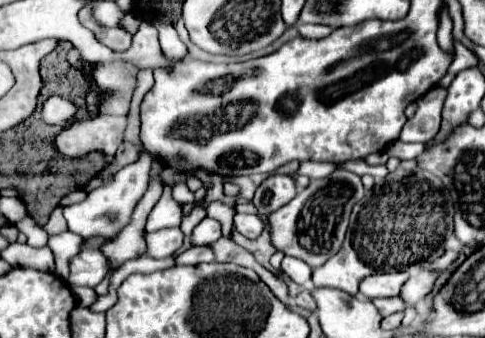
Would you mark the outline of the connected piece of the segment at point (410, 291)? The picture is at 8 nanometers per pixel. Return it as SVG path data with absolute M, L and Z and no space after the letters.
M422 269L416 277L410 277L410 279L404 283L400 297L402 297L408 305L418 303L420 299L424 299L424 297L432 291L436 277L438 277L438 271L434 271L434 269Z

